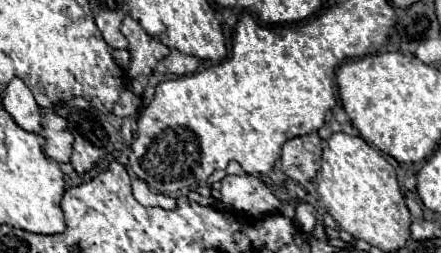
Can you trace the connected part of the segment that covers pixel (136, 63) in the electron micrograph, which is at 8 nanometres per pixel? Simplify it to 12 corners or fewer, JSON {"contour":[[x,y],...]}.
{"contour":[[137,20],[121,24],[129,40],[129,76],[149,76],[169,48],[149,36]]}

